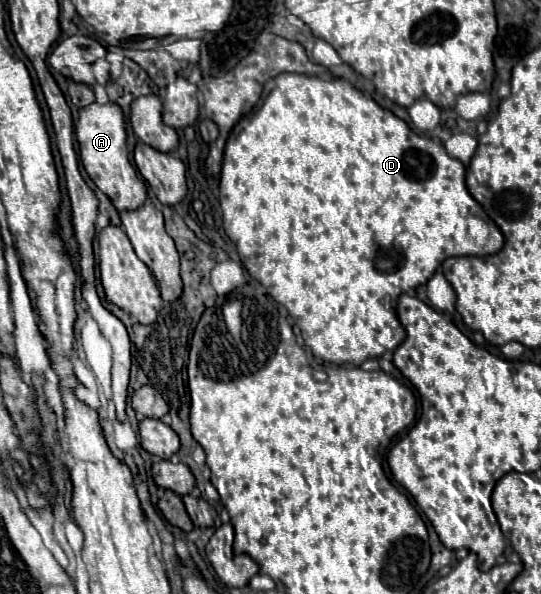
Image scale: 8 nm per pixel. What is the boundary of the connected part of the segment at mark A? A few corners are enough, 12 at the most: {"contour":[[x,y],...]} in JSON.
{"contour":[[89,104],[79,156],[117,212],[147,202],[117,104]]}

